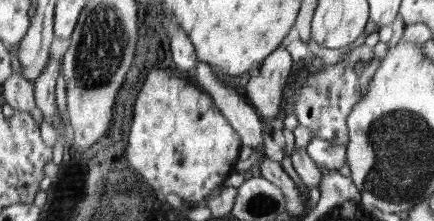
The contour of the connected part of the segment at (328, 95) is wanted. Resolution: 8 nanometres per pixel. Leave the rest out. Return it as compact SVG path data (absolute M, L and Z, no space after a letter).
M375 31L372 34L372 46L366 46L366 44L358 46L358 48L351 50L342 61L334 65L325 65L324 69L320 69L318 73L308 75L306 83L296 91L296 101L294 101L292 113L296 114L299 124L311 130L314 137L326 139L333 145L346 145L349 141L347 118L367 93L367 88L371 84L372 77L375 76L381 63L380 58L374 56L376 42L378 42L378 34Z

